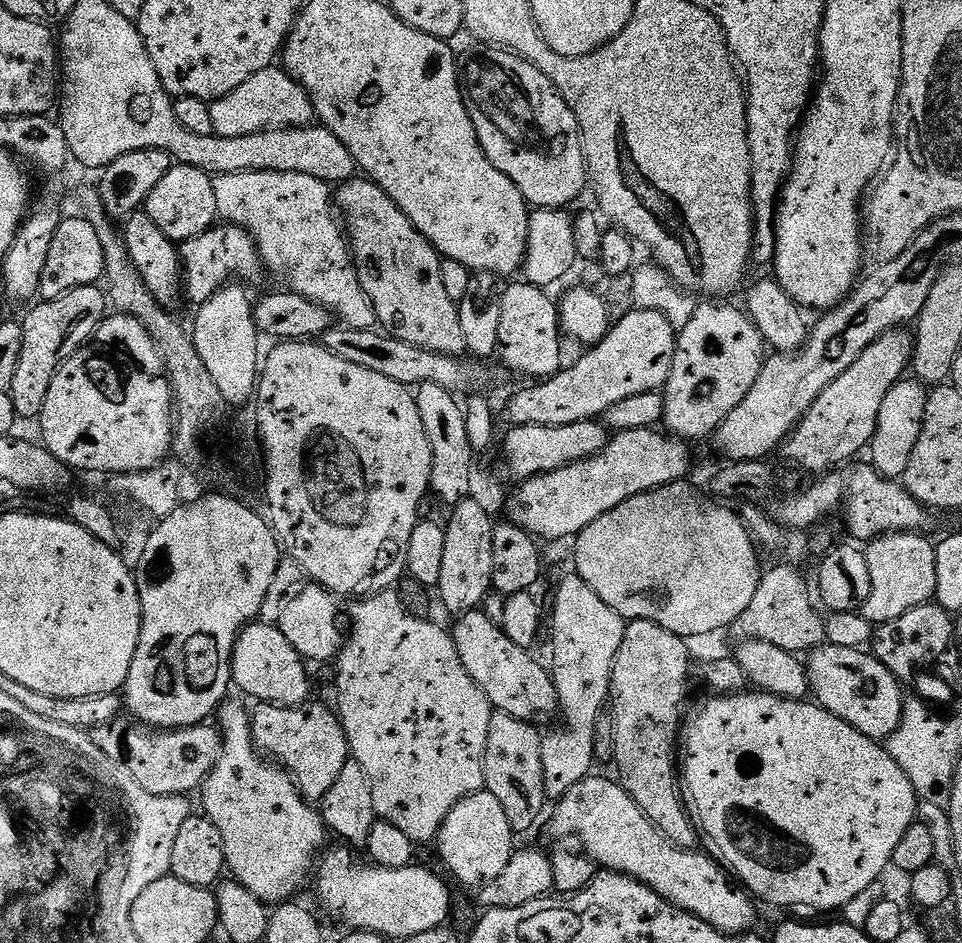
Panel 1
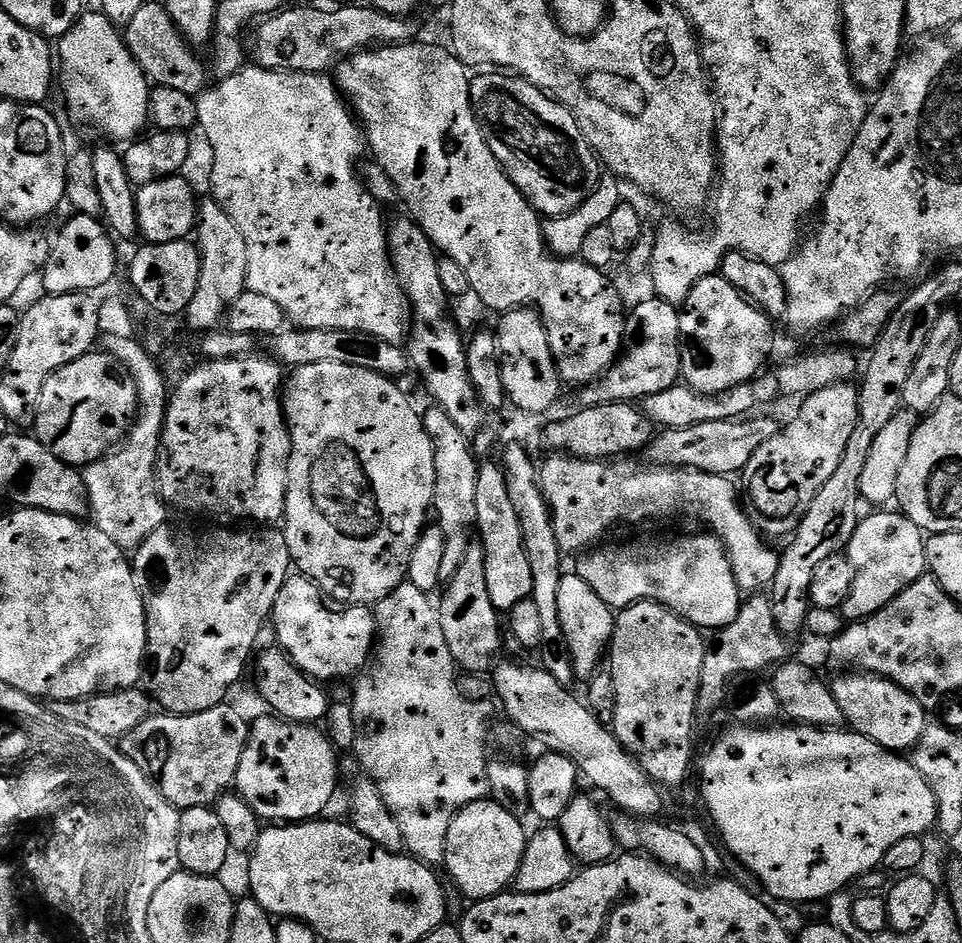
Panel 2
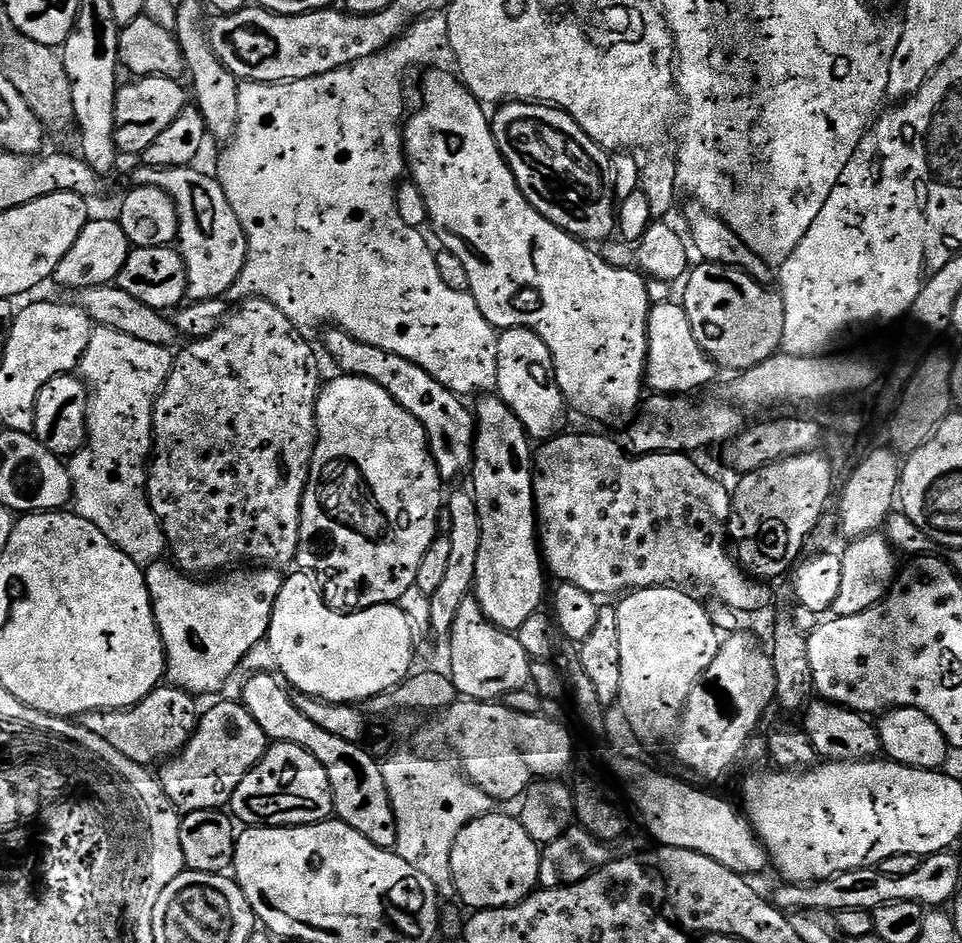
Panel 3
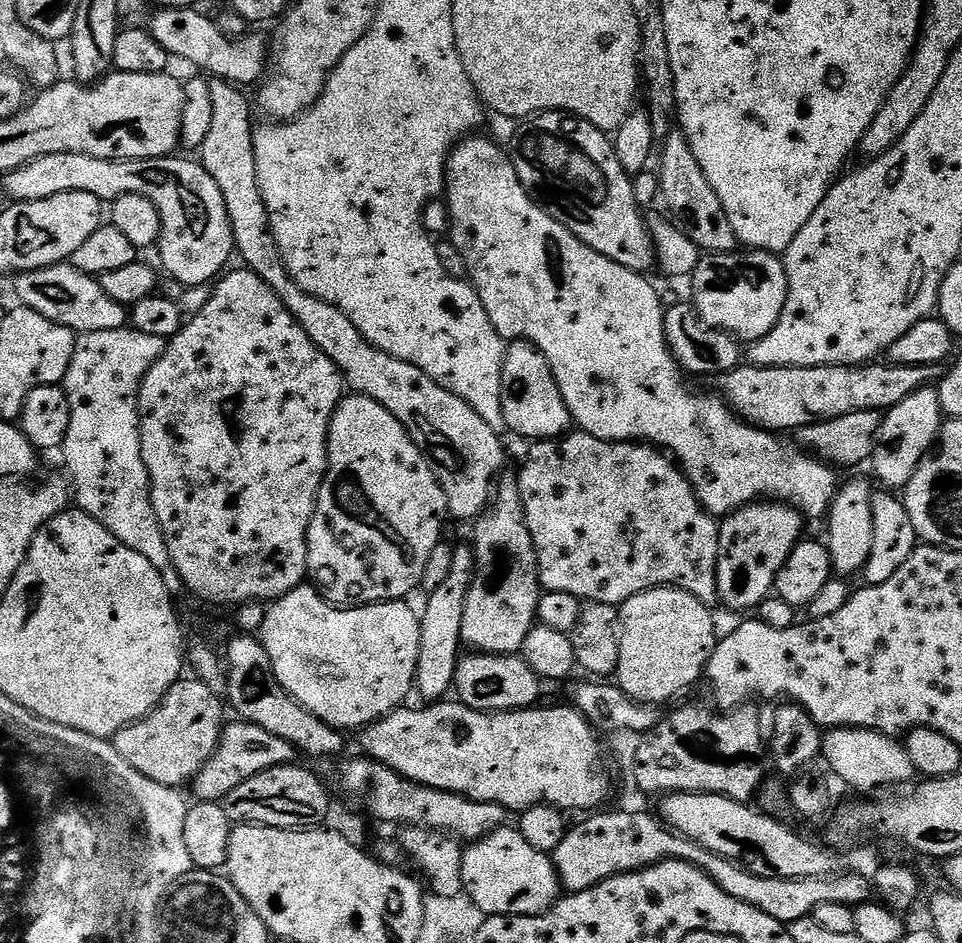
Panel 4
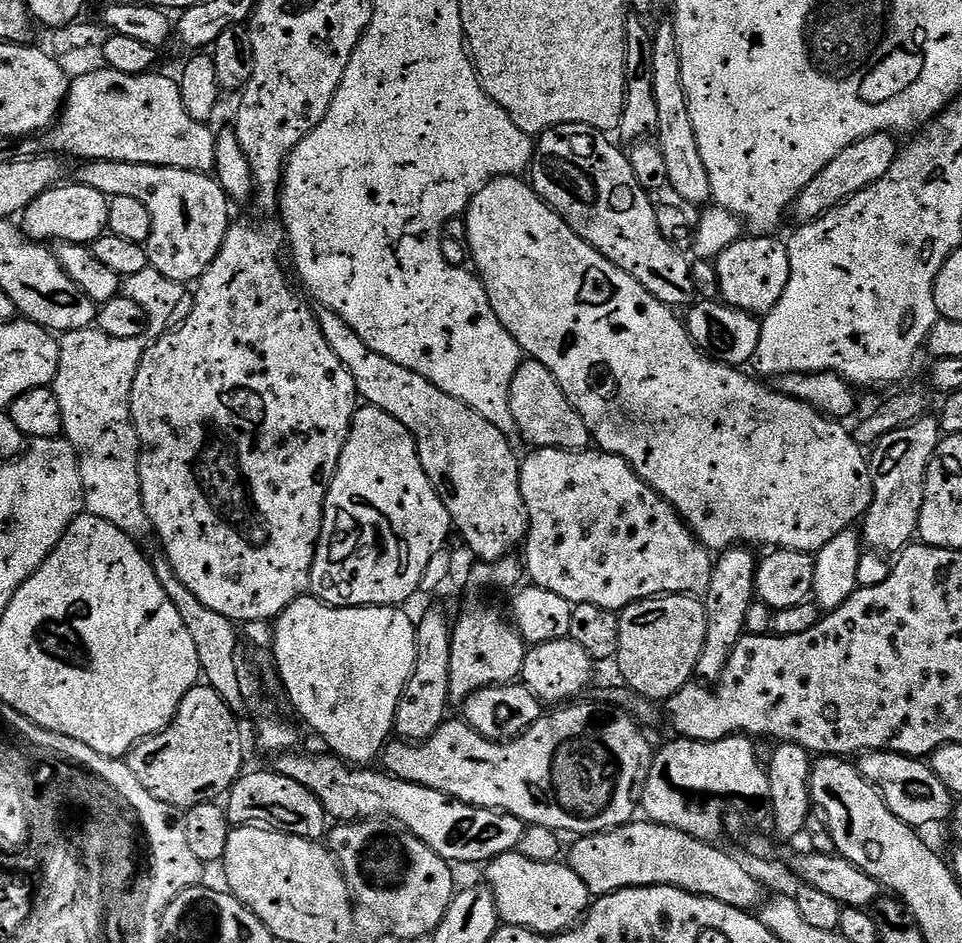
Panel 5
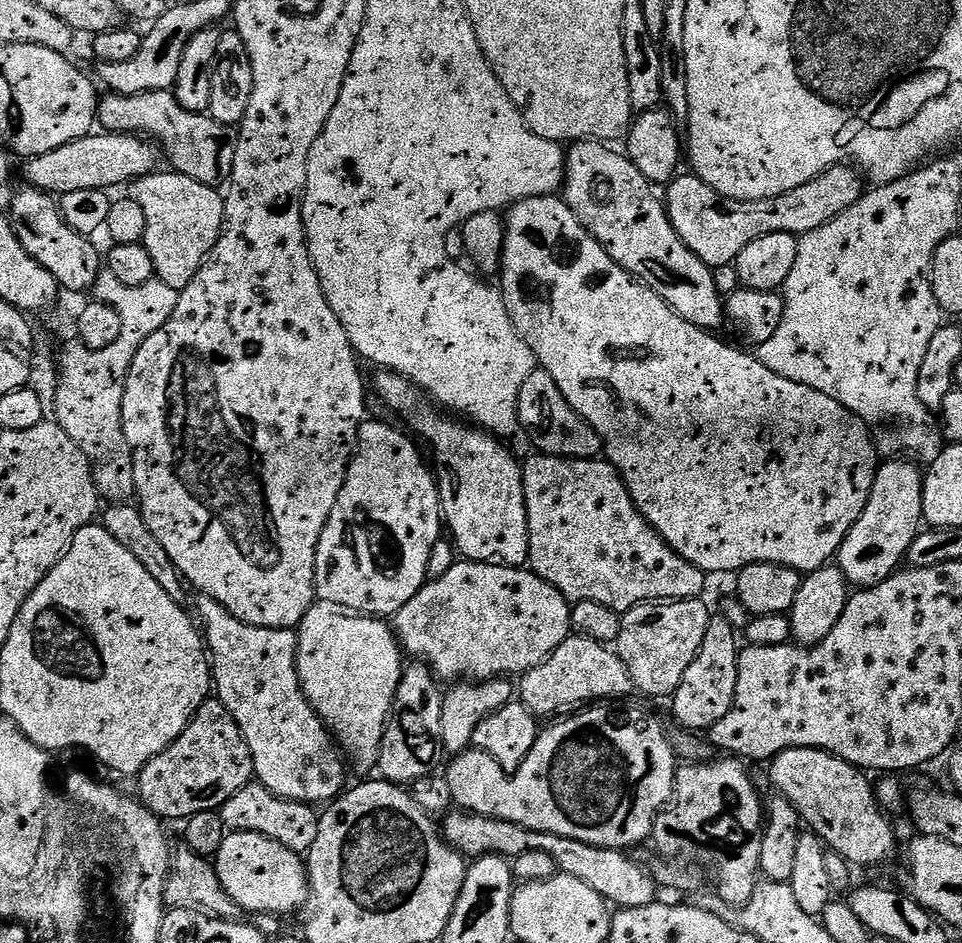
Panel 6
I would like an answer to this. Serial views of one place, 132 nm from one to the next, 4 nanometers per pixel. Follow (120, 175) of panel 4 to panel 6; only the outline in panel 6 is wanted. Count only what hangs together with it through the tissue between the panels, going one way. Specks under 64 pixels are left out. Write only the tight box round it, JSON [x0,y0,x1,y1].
[130,170,224,288]

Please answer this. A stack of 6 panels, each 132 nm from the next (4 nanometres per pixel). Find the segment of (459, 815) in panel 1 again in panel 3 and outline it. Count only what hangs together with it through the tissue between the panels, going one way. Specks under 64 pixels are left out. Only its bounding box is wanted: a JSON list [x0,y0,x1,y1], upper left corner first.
[450,810,541,910]

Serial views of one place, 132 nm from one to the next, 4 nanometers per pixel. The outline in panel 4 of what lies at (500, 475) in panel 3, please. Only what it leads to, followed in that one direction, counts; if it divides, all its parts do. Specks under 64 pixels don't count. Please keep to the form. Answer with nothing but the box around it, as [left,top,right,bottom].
[461,475,542,656]

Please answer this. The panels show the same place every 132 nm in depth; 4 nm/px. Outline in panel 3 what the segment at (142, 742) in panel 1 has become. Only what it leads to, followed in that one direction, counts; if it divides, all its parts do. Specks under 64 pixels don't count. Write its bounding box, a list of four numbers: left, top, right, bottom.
[158,700,269,813]

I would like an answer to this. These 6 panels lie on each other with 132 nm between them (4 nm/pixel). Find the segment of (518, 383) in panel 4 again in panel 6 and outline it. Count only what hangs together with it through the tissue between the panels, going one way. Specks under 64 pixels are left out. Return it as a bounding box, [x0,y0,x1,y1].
[518,370,604,460]

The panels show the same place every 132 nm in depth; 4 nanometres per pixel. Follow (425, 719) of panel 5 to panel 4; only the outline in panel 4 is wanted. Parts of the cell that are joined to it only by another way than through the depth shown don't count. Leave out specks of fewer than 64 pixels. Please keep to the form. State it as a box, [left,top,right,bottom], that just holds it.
[415,547,476,702]

